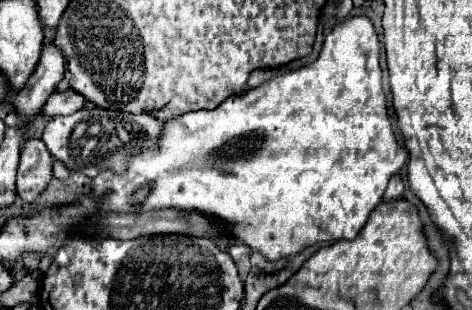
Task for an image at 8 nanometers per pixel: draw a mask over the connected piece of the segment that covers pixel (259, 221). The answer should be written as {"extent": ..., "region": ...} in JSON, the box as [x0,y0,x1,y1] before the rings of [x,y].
{"extent":[92,16,408,260],"region":[[[354,16],[340,20],[332,32],[326,36],[322,52],[316,62],[302,66],[298,70],[290,70],[278,76],[272,76],[268,82],[264,82],[258,88],[246,90],[242,96],[230,96],[226,98],[218,108],[214,110],[196,110],[182,114],[178,118],[172,118],[166,122],[166,128],[160,138],[160,148],[154,150],[144,150],[142,154],[134,156],[130,160],[128,172],[124,176],[116,176],[110,170],[100,172],[92,180],[92,190],[94,196],[102,196],[110,192],[106,200],[102,200],[102,212],[148,212],[148,210],[162,210],[162,208],[180,208],[180,210],[198,210],[206,216],[212,218],[222,218],[232,226],[232,232],[236,238],[244,240],[248,246],[254,250],[262,252],[268,260],[278,260],[282,256],[290,256],[300,252],[304,246],[324,242],[324,240],[352,240],[358,236],[362,226],[366,224],[370,212],[380,204],[388,180],[402,168],[406,166],[408,152],[404,146],[398,144],[392,128],[392,120],[388,116],[386,108],[386,96],[382,90],[382,70],[380,70],[380,42],[378,34],[374,30],[374,24],[366,16]]]}

